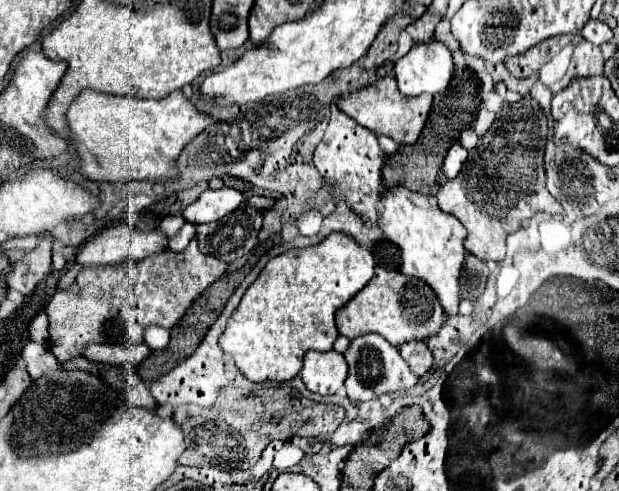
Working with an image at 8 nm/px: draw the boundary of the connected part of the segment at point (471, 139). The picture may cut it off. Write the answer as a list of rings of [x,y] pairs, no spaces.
[[[468,128],[468,130],[464,130],[462,134],[460,134],[460,144],[464,146],[464,148],[468,148],[472,150],[476,144],[480,144],[480,137],[476,136],[476,132],[472,130],[472,128]]]

